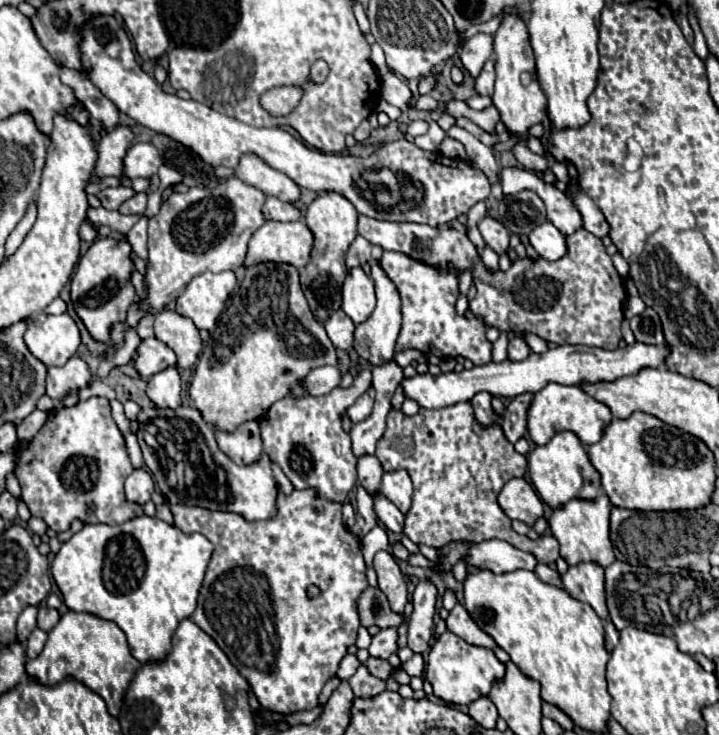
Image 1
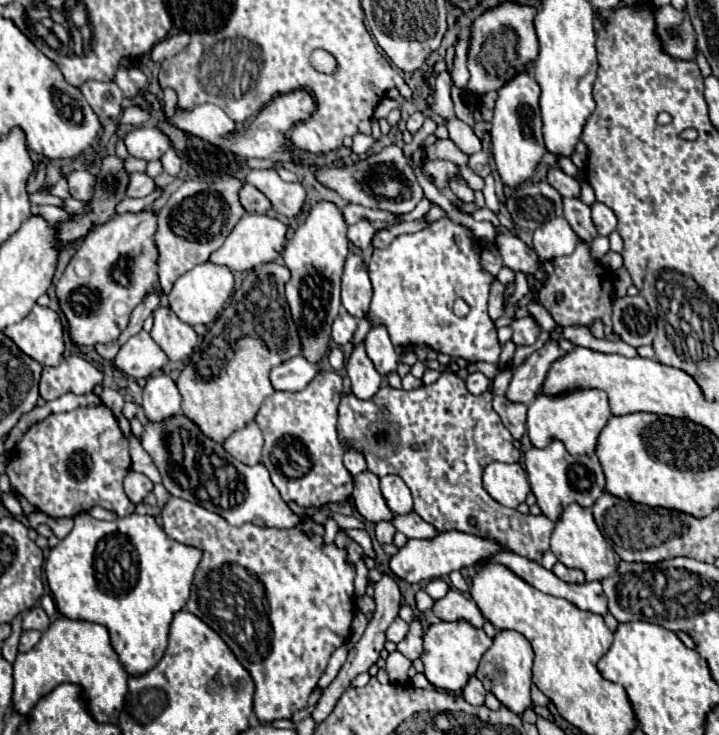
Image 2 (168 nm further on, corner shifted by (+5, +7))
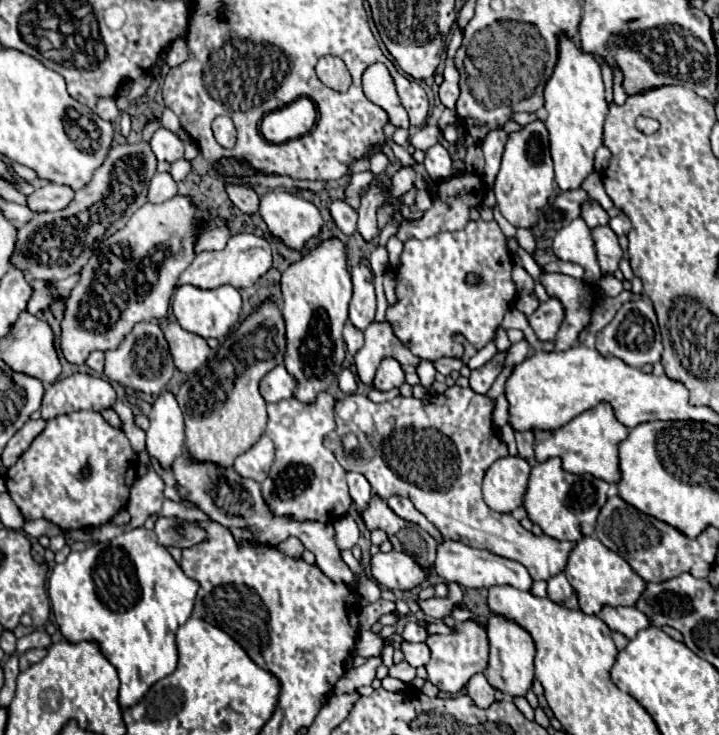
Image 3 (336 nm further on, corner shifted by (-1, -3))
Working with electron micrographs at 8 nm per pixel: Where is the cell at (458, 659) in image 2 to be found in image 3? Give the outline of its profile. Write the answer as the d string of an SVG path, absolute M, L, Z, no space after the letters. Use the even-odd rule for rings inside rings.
M459 622L455 624L455 634L449 634L449 636L433 634L427 638L425 644L431 650L431 660L425 666L429 674L429 682L433 682L443 692L449 692L449 694L459 692L473 674L483 672L487 668L487 658L489 658L487 634L475 622Z

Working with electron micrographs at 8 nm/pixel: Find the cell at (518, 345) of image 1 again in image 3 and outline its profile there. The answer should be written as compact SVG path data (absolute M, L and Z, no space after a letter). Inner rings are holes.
M555 298L541 302L539 308L529 316L529 324L539 336L539 340L553 340L561 322L563 322L563 304L559 304L559 300Z

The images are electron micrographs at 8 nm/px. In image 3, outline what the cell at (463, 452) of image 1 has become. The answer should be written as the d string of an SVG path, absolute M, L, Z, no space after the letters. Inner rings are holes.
M457 384L447 388L447 392L443 394L427 394L423 400L417 400L413 396L397 396L381 404L371 402L363 394L351 394L335 402L333 416L337 428L335 432L327 434L325 444L347 472L363 474L369 480L373 494L377 494L379 498L387 500L393 494L409 498L413 506L443 534L445 540L455 540L471 548L487 550L507 560L517 560L527 568L533 580L549 580L551 576L563 572L563 568L567 566L567 556L571 548L575 548L575 542L559 542L545 534L533 536L511 514L493 512L483 502L481 480L485 476L485 470L497 458L509 454L505 442L493 428L491 412L493 402L487 396ZM439 436L443 438L443 442L437 440Z

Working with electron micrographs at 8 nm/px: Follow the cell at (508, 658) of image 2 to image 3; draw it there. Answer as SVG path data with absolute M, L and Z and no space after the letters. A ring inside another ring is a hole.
M491 614L491 618L485 624L487 640L489 640L489 670L487 680L493 688L499 688L503 694L509 696L525 696L525 692L531 688L531 680L535 676L533 658L535 658L535 644L531 634L515 624L513 620L507 620L505 616Z

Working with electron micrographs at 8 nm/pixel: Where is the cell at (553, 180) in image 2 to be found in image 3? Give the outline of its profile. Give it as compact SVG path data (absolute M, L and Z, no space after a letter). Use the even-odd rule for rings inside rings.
M589 202L583 204L581 216L583 216L583 220L587 222L589 228L597 228L597 226L607 226L609 224L609 216L599 204L589 204Z

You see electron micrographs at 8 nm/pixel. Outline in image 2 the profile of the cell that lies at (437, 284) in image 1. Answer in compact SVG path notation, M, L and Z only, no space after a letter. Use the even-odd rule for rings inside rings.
M441 218L441 220L433 222L429 228L421 230L421 232L397 236L387 248L381 248L381 250L375 250L375 252L373 252L371 262L369 262L369 278L371 278L371 284L373 284L373 300L371 300L369 318L371 318L373 324L383 324L383 326L387 326L393 346L409 346L409 344L429 346L429 348L433 348L435 352L449 354L451 358L465 358L467 362L497 362L497 360L499 360L501 346L497 344L497 328L493 326L493 320L491 320L489 314L487 314L487 298L489 298L489 286L491 286L493 276L491 276L489 272L483 272L483 270L481 270L481 264L479 264L479 246L477 246L471 230L467 230L465 226L453 224L449 218ZM457 298L463 298L463 300L469 304L469 308L471 308L471 310L469 310L469 316L457 318L457 316L453 314L453 302L455 302Z

